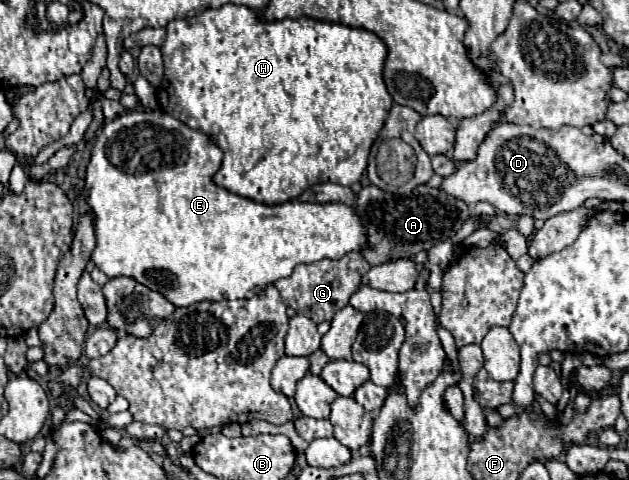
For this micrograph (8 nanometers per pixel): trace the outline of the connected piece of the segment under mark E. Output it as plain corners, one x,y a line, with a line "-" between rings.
128,110
126,114
114,118
112,122
106,122
96,136
94,148
92,148
92,156
90,156
90,164
86,168
86,200
88,206
94,214
96,220
96,248
92,254
94,264
108,276
108,278
116,278
116,276
130,276
136,282
144,284
150,290
160,292
166,300
170,300
174,306
190,306
202,300
236,300
236,298
252,298
254,294
258,294
260,290
264,290
266,286
274,284
280,278
288,278
292,274
292,270
298,264
312,264
318,260
340,260
344,254
348,252
362,252
364,248
368,248
368,238
366,238
366,226
362,224
362,218
356,214
354,206
344,206
340,202
336,204
312,204
312,202
298,202
298,200
290,200
284,204
262,204
262,202
254,202
250,198
232,194
224,188
220,188
218,184
214,184
212,176
218,172
222,164
222,150
212,142
212,138
200,130
192,130
190,126
186,126
184,122
180,122
178,118
170,116
164,110
154,110
154,112
146,112
146,110

